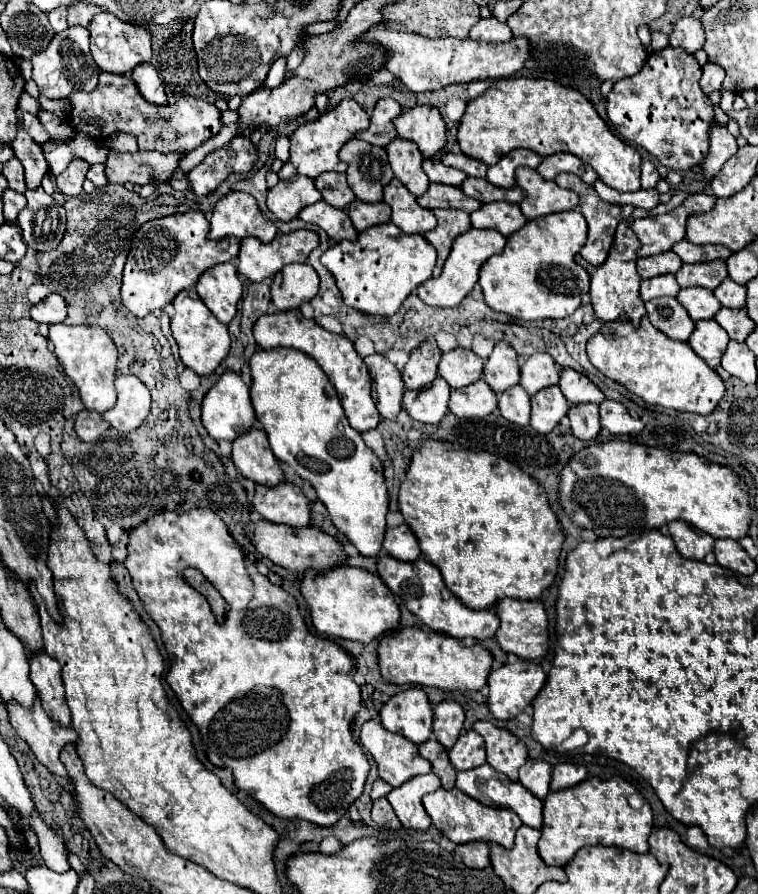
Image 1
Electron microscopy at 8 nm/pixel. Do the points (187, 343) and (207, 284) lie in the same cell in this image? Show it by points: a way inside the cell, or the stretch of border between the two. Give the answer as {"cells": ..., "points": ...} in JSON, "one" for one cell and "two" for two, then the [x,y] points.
{"cells":"two","points":[[195,288],[199,298],[202,299],[204,305],[211,311],[211,314],[218,321],[227,324]]}

